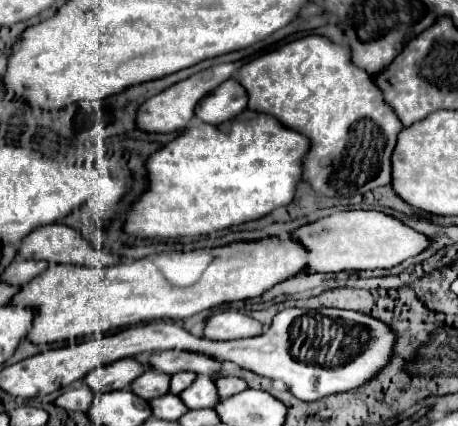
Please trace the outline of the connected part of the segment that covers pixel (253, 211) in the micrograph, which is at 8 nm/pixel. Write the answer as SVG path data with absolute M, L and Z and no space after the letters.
M249 109L221 125L187 127L145 161L149 185L125 215L123 231L133 237L195 237L261 219L293 201L307 143L273 117Z

